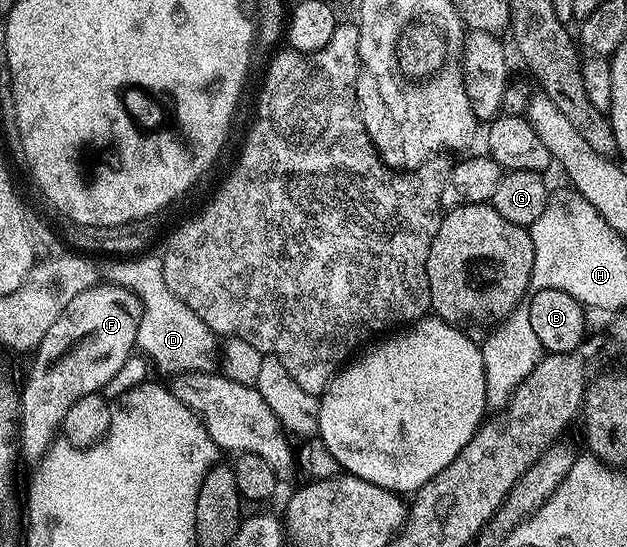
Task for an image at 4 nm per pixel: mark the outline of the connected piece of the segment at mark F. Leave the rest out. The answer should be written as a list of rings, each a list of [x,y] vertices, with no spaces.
[[[100,282],[94,287],[85,289],[85,293],[77,293],[69,305],[65,305],[65,313],[53,321],[49,333],[41,337],[38,347],[33,352],[35,360],[31,363],[31,372],[27,375],[27,384],[21,387],[21,420],[19,439],[24,456],[42,456],[51,446],[60,430],[65,413],[69,413],[69,405],[86,395],[93,395],[104,390],[103,386],[122,369],[136,350],[138,341],[138,325],[141,321],[143,304],[137,294],[117,284]]]

